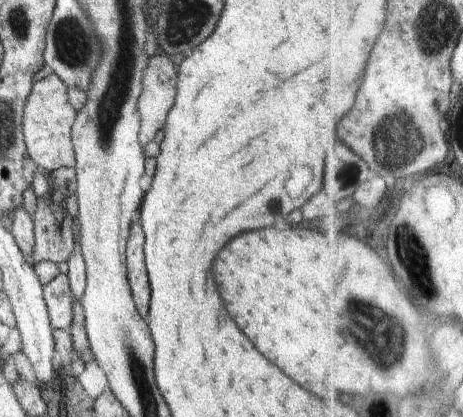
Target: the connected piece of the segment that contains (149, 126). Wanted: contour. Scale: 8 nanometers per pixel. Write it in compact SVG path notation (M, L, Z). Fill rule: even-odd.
M159 52L150 57L148 68L144 70L144 76L142 76L142 94L138 98L138 116L140 116L138 138L143 151L156 138L158 129L163 128L164 124L166 124L168 110L172 108L172 104L176 100L176 84L178 84L178 74L176 74L176 66L174 66L176 60L180 60L180 58Z

